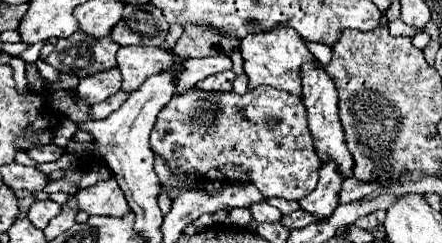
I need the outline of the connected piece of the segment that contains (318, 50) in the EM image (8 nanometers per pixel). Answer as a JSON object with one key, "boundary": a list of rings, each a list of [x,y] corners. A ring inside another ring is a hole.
{"boundary":[[[307,43],[307,47],[309,47],[309,51],[315,55],[315,59],[317,59],[319,63],[323,63],[323,67],[329,65],[329,61],[331,61],[331,57],[333,57],[331,47],[323,47],[321,43]]]}

